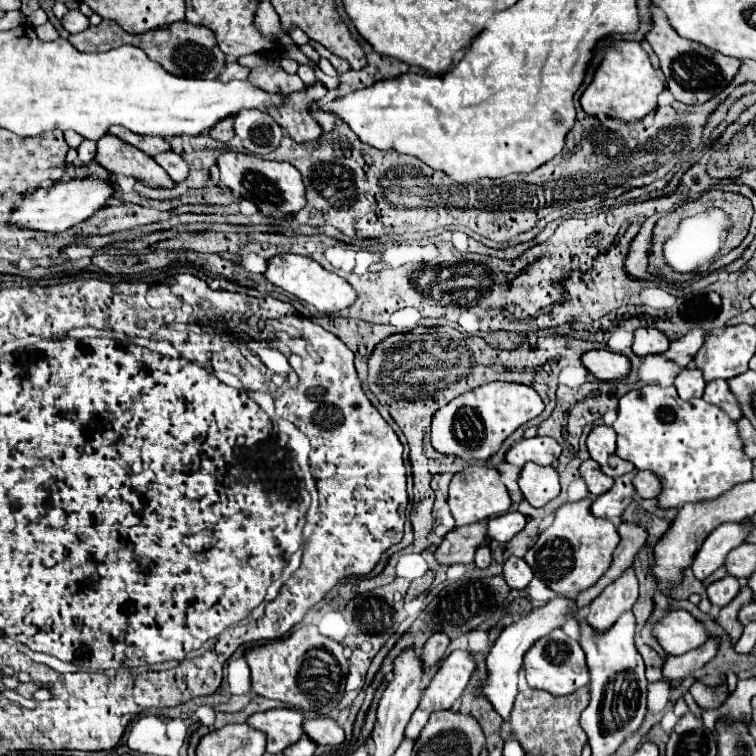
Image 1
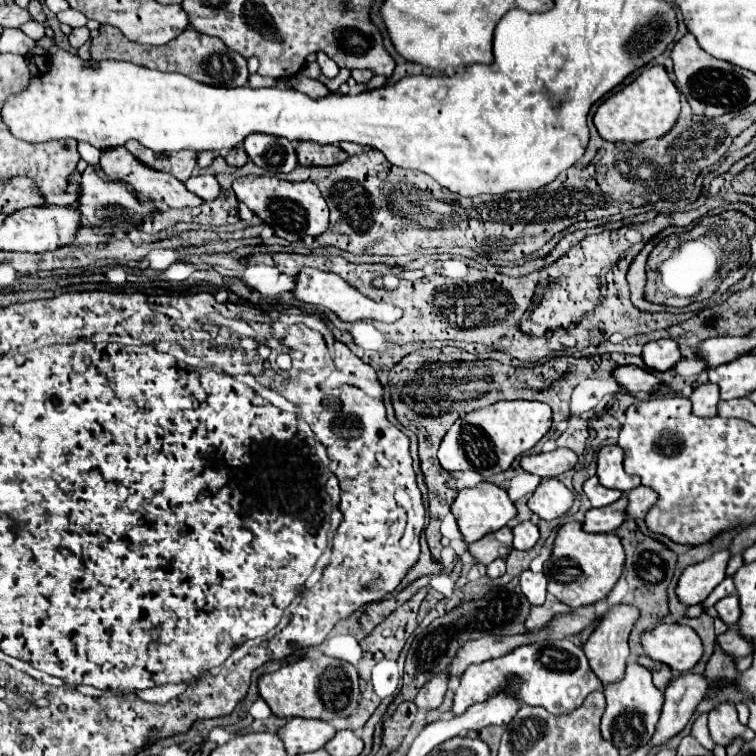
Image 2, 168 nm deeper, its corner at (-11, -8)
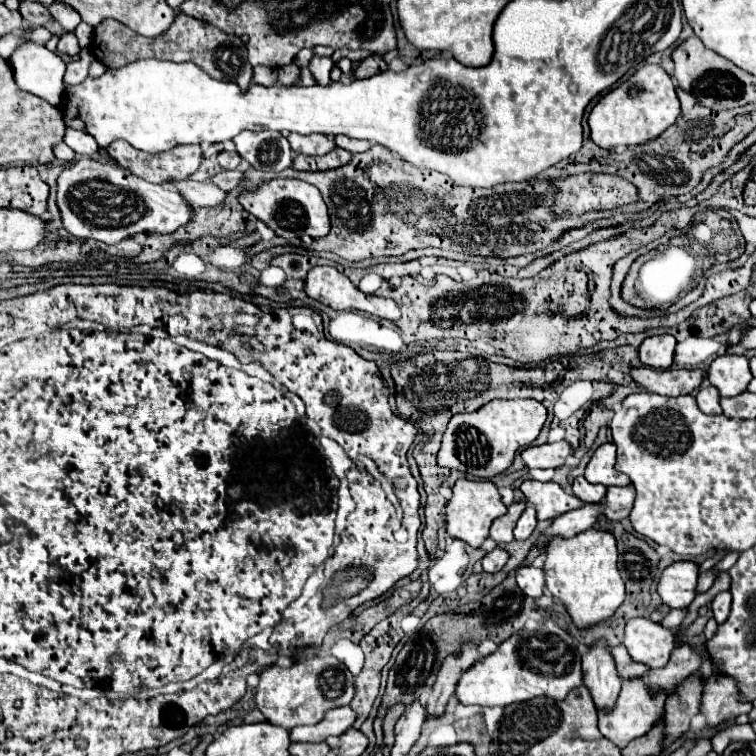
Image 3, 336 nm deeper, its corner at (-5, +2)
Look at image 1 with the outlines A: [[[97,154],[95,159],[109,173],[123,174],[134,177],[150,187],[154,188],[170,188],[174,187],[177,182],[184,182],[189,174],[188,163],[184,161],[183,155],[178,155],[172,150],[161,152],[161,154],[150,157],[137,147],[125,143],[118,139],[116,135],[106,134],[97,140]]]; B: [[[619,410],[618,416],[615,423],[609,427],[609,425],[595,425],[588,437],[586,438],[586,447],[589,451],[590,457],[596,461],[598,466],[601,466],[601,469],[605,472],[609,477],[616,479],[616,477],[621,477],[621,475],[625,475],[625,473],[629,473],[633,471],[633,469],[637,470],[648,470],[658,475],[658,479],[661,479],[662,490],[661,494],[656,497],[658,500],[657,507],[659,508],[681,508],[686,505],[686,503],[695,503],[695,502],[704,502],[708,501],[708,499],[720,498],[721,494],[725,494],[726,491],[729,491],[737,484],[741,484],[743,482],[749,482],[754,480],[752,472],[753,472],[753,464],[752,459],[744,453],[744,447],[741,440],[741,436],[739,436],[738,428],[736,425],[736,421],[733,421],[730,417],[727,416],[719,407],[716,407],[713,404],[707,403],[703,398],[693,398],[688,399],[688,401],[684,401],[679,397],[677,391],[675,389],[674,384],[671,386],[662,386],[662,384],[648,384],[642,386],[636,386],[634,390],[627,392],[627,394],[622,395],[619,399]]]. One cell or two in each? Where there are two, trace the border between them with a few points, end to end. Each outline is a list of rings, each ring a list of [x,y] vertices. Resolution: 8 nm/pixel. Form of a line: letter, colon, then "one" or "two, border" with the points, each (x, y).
A: two, border (154, 157), (154, 160), (174, 183)
B: two, border (612, 425), (615, 434), (615, 451), (635, 467)

